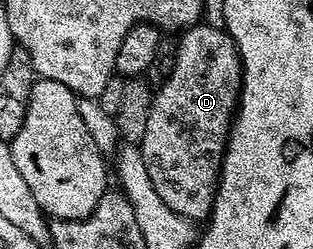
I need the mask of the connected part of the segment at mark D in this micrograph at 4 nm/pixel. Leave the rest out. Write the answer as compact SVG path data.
M200 23L182 30L180 37L183 38L178 38L175 46L173 71L169 79L154 90L144 139L138 144L149 171L149 180L161 195L162 202L192 223L206 222L211 216L215 192L219 189L219 173L223 170L223 150L227 148L227 137L239 104L239 84L243 82L243 67L239 63L235 40L228 35L226 28L216 25Z

